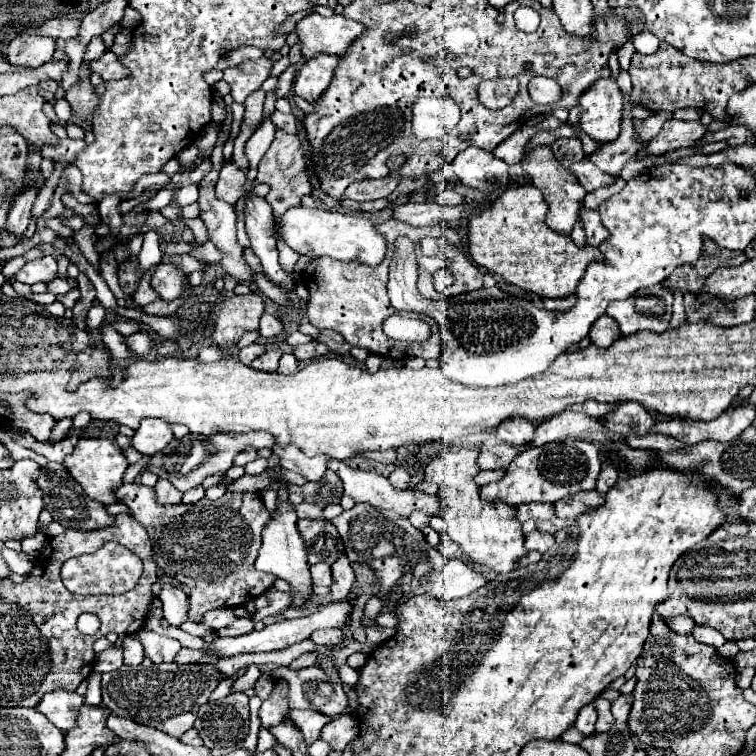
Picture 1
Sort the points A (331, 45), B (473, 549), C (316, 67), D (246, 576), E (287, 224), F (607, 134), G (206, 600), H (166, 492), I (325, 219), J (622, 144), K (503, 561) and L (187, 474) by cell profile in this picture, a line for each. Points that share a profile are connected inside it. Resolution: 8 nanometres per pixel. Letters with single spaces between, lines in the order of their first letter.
A
B K
C
D G
E I
F
H
J
L

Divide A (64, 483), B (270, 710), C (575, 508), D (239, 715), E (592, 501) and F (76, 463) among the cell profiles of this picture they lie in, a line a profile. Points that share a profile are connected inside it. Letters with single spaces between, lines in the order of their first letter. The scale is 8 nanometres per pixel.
A
B
C E
D
F

